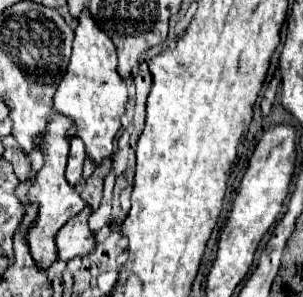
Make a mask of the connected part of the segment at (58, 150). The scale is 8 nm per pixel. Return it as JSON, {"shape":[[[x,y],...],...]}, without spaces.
{"shape":[[[60,114],[48,116],[48,124],[46,124],[46,130],[44,130],[42,142],[40,142],[40,150],[44,154],[44,166],[34,176],[32,188],[28,190],[28,200],[36,202],[40,206],[38,208],[38,220],[28,232],[30,252],[32,252],[32,258],[36,260],[36,264],[40,264],[40,268],[50,268],[50,264],[58,258],[56,232],[86,206],[84,200],[80,198],[80,194],[64,178],[64,168],[66,168],[66,158],[68,158],[68,148],[70,148],[68,130],[72,128],[72,124],[74,122],[68,116],[60,116]]]}

